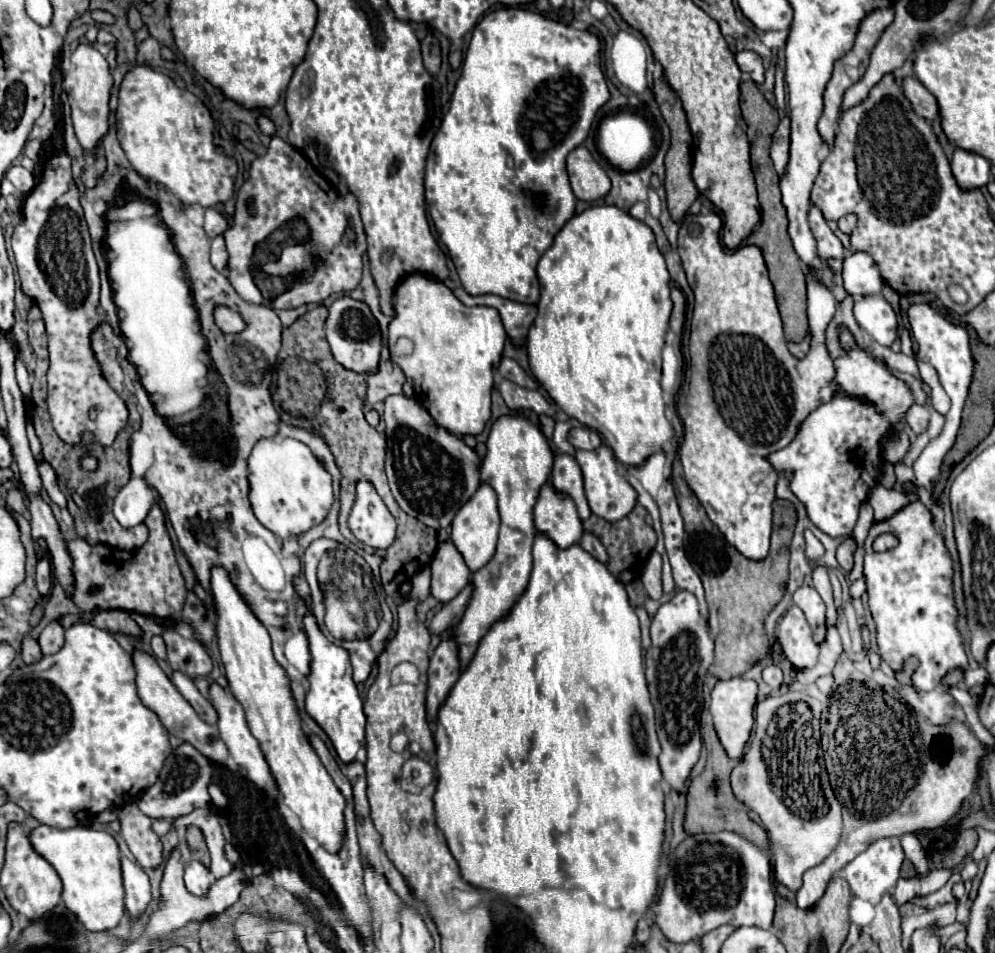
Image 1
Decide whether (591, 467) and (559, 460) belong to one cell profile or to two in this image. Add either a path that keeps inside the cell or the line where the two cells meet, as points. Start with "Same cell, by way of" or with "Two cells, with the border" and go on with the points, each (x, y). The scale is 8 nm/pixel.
Two cells, with the border (574, 456), (574, 459), (576, 459), (577, 464), (580, 466), (582, 477), (584, 478), (584, 491), (586, 499), (588, 500), (588, 505), (591, 514)

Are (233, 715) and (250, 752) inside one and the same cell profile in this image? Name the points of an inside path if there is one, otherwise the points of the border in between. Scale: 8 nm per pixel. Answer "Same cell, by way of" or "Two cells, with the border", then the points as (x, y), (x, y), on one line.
Same cell, by way of (251, 751)

